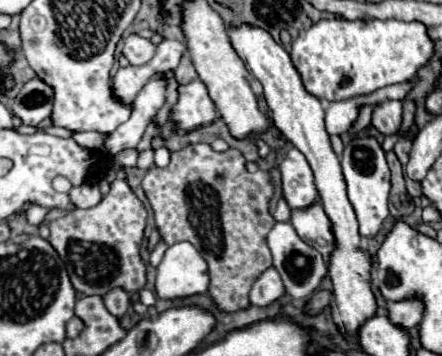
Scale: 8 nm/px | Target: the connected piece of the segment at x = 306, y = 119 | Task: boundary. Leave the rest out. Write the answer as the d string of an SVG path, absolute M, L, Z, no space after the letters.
M240 23L240 25L230 25L228 33L230 33L232 47L236 49L238 57L244 61L246 69L262 83L264 97L268 101L274 125L284 133L288 141L292 141L304 153L304 157L312 167L318 197L322 201L322 207L328 219L332 221L332 231L334 231L334 251L330 253L330 261L328 261L328 275L334 285L334 301L330 303L332 319L344 337L350 337L350 335L358 337L360 327L370 317L374 317L378 309L376 297L370 289L372 257L368 251L360 247L362 237L358 233L358 221L346 195L346 181L342 179L340 161L332 151L330 137L324 127L324 109L314 95L304 91L302 79L294 69L288 51L282 45L278 45L266 29Z

